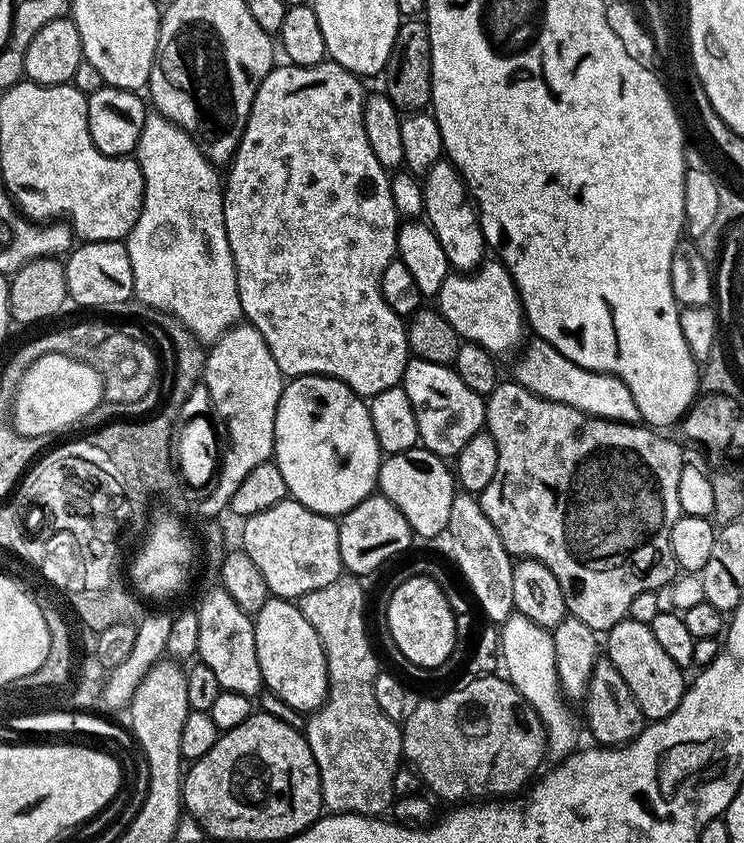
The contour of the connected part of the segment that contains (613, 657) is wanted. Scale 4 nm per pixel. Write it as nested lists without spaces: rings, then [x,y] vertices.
[[[625,618],[608,629],[606,639],[607,659],[612,661],[618,674],[626,682],[630,694],[638,702],[645,721],[665,720],[670,714],[674,714],[686,691],[685,673],[674,662],[674,658],[670,658],[670,654],[666,654],[662,646],[658,646],[658,638],[654,638],[652,625]]]

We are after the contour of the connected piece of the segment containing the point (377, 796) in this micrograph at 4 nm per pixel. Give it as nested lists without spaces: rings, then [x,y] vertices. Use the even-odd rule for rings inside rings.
[[[342,574],[334,582],[299,597],[298,603],[306,622],[314,626],[328,660],[328,690],[319,708],[307,717],[302,731],[314,754],[320,771],[320,798],[325,809],[336,814],[372,814],[388,800],[392,779],[396,776],[396,763],[402,760],[402,728],[378,706],[374,687],[378,675],[376,656],[364,629],[364,588],[359,579]]]

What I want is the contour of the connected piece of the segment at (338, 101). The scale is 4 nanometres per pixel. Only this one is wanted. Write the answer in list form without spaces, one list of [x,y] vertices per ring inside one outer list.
[[[291,62],[285,65],[285,68],[273,67],[258,86],[240,145],[227,169],[228,180],[226,176],[226,183],[222,188],[226,238],[230,242],[230,254],[234,258],[240,311],[243,319],[256,328],[258,334],[262,334],[270,354],[274,354],[285,377],[332,376],[351,388],[357,396],[371,398],[382,390],[397,387],[403,381],[404,367],[410,359],[405,321],[394,310],[390,310],[377,288],[378,277],[396,256],[398,215],[394,198],[391,197],[390,176],[380,165],[378,158],[374,158],[374,150],[370,150],[370,138],[364,125],[366,92],[360,89],[361,77],[355,72],[348,72],[340,64],[331,62],[314,66],[298,66]]]

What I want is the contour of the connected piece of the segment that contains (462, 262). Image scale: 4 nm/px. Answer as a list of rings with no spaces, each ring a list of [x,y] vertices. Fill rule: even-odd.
[[[441,158],[422,178],[422,187],[424,191],[422,216],[438,238],[438,242],[442,242],[442,254],[448,261],[449,269],[460,274],[468,274],[479,268],[486,260],[486,255],[484,256],[486,245],[480,229],[480,217],[460,171],[448,163],[447,159]]]

